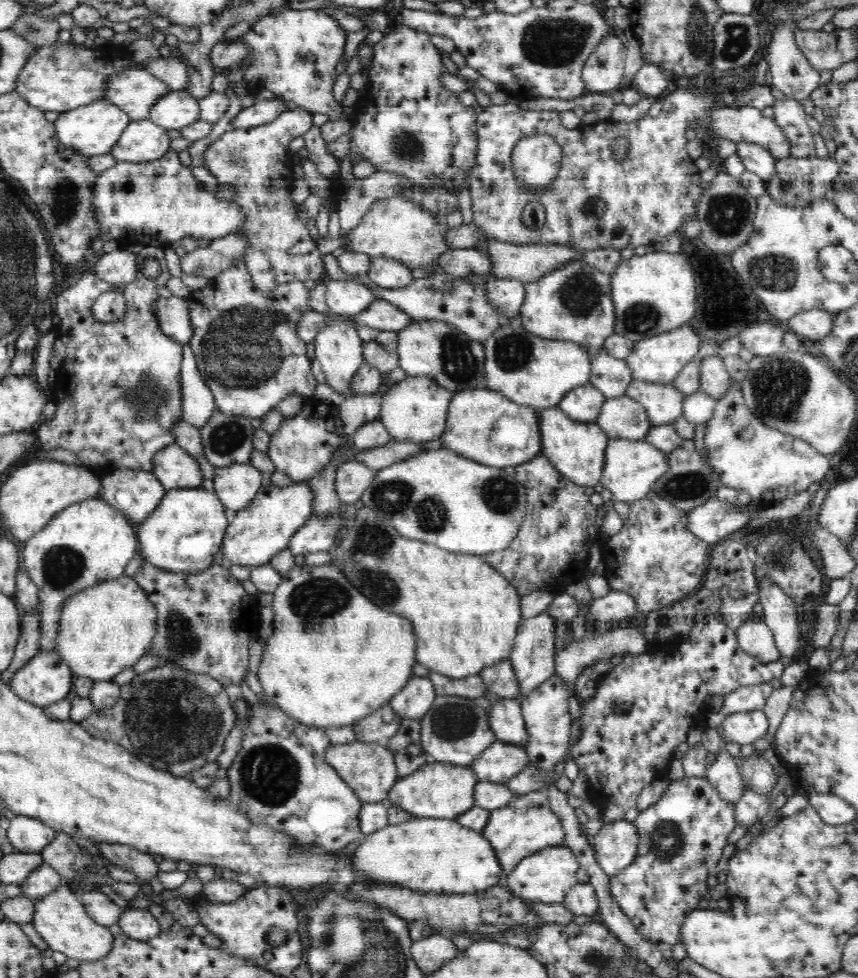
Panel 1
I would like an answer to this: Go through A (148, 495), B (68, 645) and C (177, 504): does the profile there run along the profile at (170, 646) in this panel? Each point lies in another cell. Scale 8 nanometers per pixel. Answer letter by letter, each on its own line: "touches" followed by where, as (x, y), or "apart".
A: apart
B: touches (155, 610)
C: touches (175, 571)

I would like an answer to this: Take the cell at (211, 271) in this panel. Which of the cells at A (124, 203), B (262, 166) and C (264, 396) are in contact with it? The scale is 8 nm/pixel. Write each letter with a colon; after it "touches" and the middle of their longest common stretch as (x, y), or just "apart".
A: touches (223, 235)
B: touches (246, 239)
C: touches (224, 269)

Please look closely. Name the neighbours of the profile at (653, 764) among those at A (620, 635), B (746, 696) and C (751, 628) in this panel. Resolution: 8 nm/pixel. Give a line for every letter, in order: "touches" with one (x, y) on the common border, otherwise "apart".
A: touches (636, 654)
B: touches (746, 685)
C: touches (749, 653)

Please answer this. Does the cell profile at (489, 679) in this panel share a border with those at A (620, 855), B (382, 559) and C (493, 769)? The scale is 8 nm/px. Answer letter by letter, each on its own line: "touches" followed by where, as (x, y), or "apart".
A: apart
B: touches (491, 665)
C: apart

